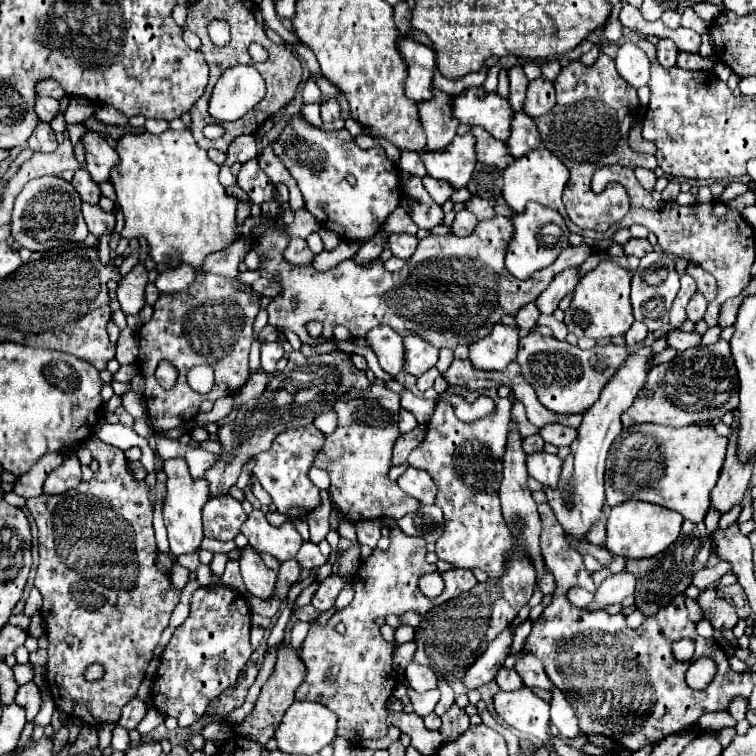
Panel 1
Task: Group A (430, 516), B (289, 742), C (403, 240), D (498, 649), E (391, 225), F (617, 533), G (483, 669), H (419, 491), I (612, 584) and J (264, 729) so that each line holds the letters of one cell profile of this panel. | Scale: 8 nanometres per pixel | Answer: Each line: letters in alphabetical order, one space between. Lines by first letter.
A
B
C
D G
E
F
H
I
J

